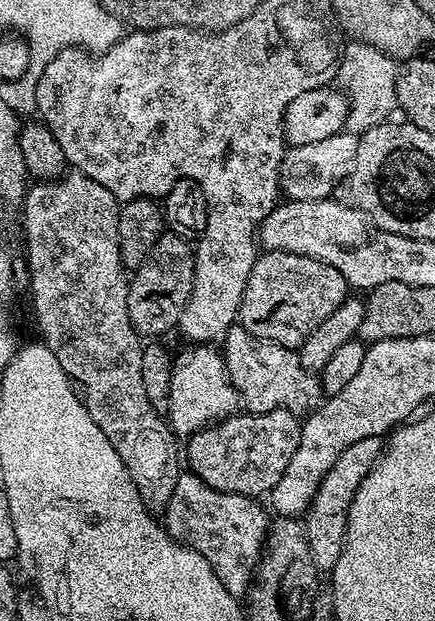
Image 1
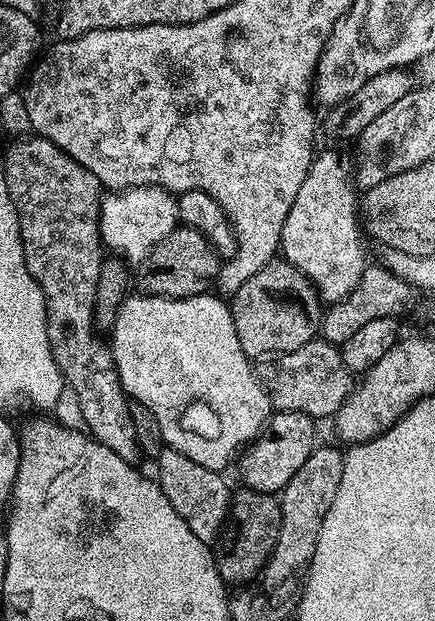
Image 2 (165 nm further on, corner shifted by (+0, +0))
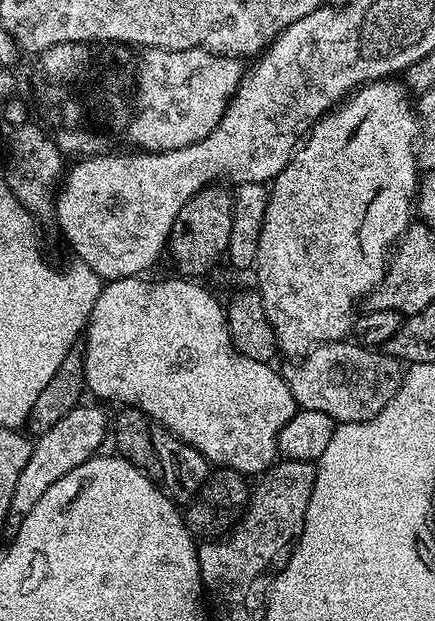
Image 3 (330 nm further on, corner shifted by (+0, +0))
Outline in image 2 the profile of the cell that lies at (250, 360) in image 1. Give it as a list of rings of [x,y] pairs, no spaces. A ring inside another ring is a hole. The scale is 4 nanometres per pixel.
[[[323,338],[306,342],[306,346],[298,346],[298,350],[293,352],[273,355],[261,364],[264,365],[259,365],[258,375],[268,392],[273,409],[277,412],[301,412],[313,418],[321,418],[320,416],[332,418],[342,406],[342,402],[346,402],[354,387],[354,373],[346,366],[346,362],[342,362],[339,347]]]

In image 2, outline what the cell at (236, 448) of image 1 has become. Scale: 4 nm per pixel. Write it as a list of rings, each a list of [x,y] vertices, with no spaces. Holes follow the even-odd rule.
[[[273,411],[264,425],[263,433],[256,437],[238,457],[240,476],[247,487],[259,492],[279,493],[294,478],[294,474],[310,458],[312,449],[317,447],[317,421],[301,412]]]

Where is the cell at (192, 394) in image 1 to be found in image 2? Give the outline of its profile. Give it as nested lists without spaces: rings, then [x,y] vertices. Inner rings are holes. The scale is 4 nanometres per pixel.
[[[213,294],[186,298],[139,295],[124,297],[110,329],[114,366],[124,392],[158,418],[167,447],[186,454],[186,458],[198,462],[198,466],[206,466],[206,470],[223,473],[224,467],[231,460],[233,463],[241,451],[263,433],[264,425],[274,411],[253,361],[246,350],[242,350],[242,342],[238,342],[229,301]]]

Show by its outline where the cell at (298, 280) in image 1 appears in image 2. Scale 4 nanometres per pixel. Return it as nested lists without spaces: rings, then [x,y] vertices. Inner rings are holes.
[[[283,258],[273,259],[251,276],[231,297],[230,307],[238,342],[249,358],[298,350],[298,346],[317,339],[322,324],[322,301],[316,288]]]

